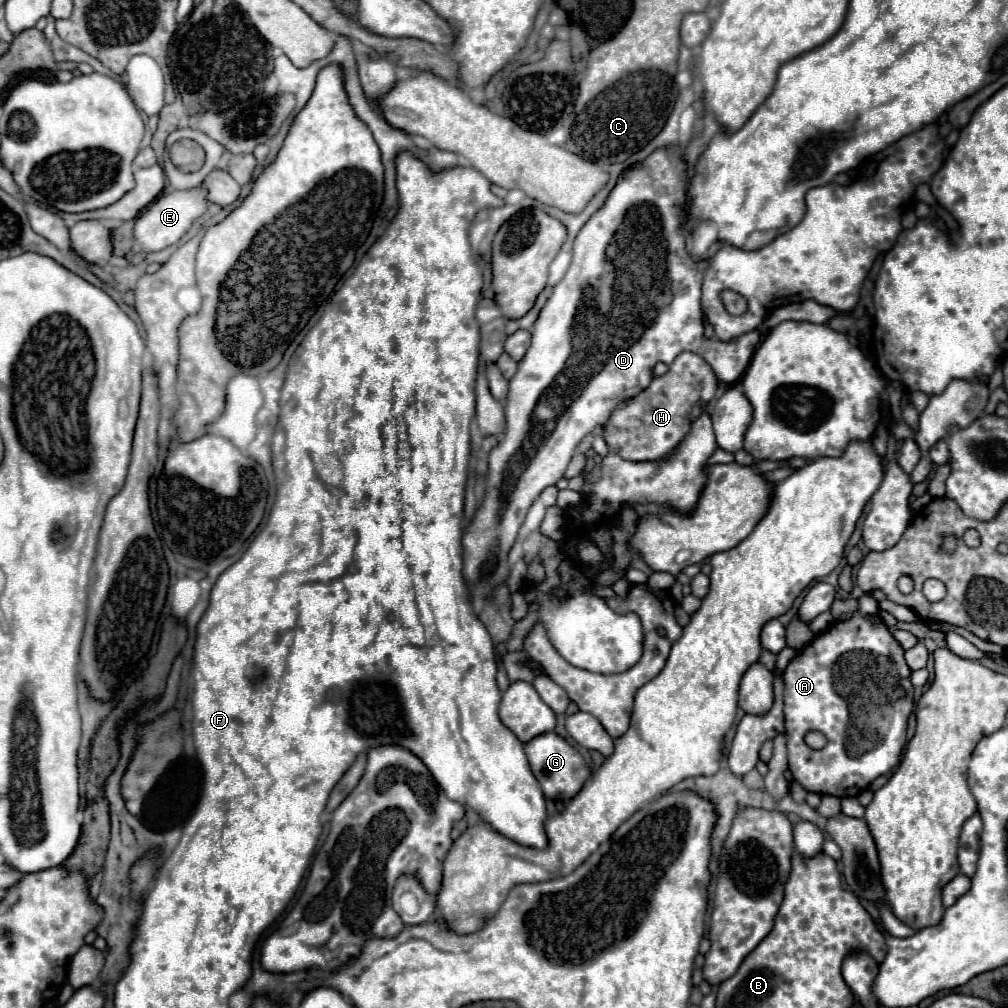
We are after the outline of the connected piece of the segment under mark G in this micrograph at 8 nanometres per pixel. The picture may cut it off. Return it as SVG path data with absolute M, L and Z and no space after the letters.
M544 733L544 735L534 737L530 743L524 745L524 751L528 755L532 773L538 779L538 783L540 783L546 799L570 801L582 789L584 781L590 777L588 765L584 763L582 755L568 741L564 741L556 733Z

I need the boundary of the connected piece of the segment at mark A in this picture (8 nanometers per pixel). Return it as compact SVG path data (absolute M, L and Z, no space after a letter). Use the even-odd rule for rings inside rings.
M862 595L858 599L858 609L856 613L846 619L846 621L838 621L834 623L830 629L818 633L808 645L804 645L798 655L788 663L788 667L784 669L782 673L782 679L784 679L784 715L786 715L786 737L788 737L788 767L794 775L794 781L798 781L806 791L814 791L818 795L834 795L834 797L858 797L860 793L858 791L864 791L868 789L868 785L888 773L894 765L898 765L898 759L900 759L900 751L906 743L906 723L908 723L908 715L912 713L912 707L914 707L914 687L910 683L910 667L906 665L904 661L904 649L900 647L900 643L894 639L894 635L888 631L888 627L884 625L884 621L880 621L880 605L878 601L872 597L872 595ZM808 731L820 731L826 735L828 743L824 749L812 749L804 743L804 735Z

